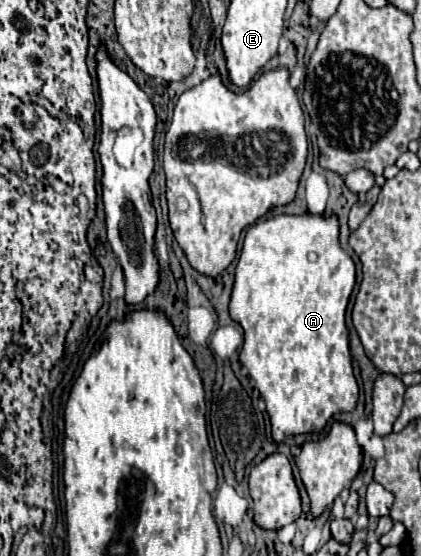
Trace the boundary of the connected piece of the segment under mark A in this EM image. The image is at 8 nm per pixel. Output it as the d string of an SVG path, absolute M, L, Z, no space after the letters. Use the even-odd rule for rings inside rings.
M279 214L279 216L271 216L267 220L255 222L245 232L243 250L239 254L239 262L237 262L237 270L235 270L235 284L233 284L233 294L231 294L231 302L229 302L229 312L231 312L231 318L235 322L239 322L245 330L245 344L239 354L239 360L249 370L249 376L255 380L255 386L267 404L267 412L271 418L271 432L273 432L275 442L283 442L285 438L295 436L295 434L307 434L307 432L315 432L315 430L321 432L327 426L327 422L333 418L333 414L351 412L357 404L359 388L357 388L357 380L353 376L353 364L351 364L351 354L349 354L349 332L347 332L347 324L345 324L345 310L347 310L351 292L355 288L355 280L357 280L355 262L339 246L339 220L335 214L301 214L301 216Z

